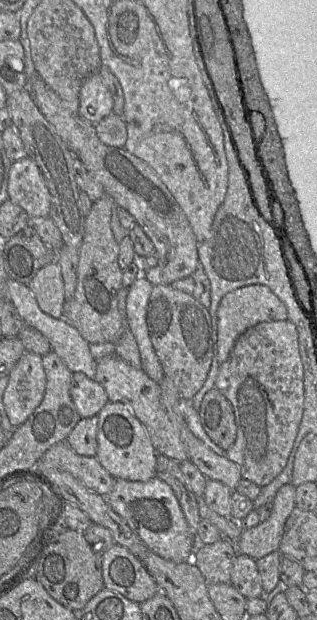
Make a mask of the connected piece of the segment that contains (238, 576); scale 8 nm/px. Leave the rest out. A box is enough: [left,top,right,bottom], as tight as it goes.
[231,553,264,599]

